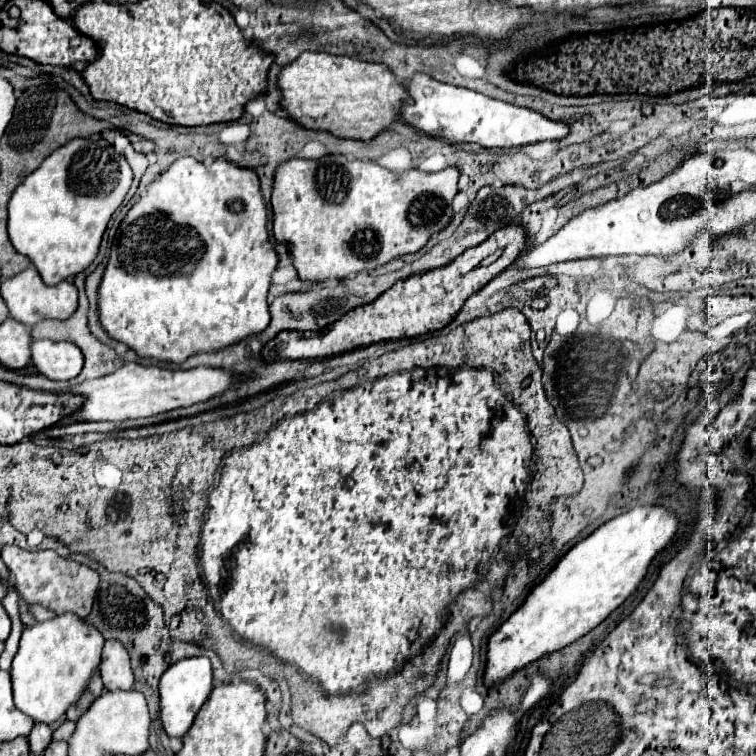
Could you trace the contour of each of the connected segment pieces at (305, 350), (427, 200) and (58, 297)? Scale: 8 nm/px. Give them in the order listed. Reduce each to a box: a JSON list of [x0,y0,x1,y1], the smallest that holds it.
[[267,225,527,359],[271,155,457,281],[1,265,77,325]]

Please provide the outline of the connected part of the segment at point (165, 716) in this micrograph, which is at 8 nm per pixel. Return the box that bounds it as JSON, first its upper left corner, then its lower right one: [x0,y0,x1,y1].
[159,655,213,737]

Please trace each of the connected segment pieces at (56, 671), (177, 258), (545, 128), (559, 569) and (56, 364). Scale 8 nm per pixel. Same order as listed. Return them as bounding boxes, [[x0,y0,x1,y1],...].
[[11,613,103,725],[99,157,279,363],[401,75,569,147],[485,507,677,687],[31,341,83,381]]

